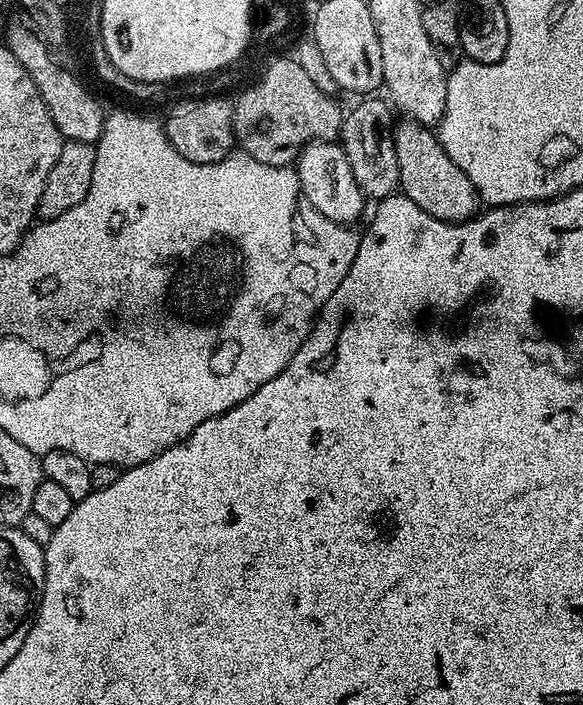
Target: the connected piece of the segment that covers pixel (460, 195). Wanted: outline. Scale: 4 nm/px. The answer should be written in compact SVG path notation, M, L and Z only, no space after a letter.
M401 119L394 128L394 154L398 154L398 174L400 175L399 191L414 206L422 206L426 214L451 224L461 220L470 220L481 211L482 201L476 193L474 182L446 154L440 144L439 135L429 125L420 124L417 120Z

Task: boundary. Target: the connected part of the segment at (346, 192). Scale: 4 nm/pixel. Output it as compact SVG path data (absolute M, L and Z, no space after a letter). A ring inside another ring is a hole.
M313 140L306 145L294 165L294 171L300 183L300 195L318 214L330 218L339 224L355 225L356 219L364 212L366 198L354 182L354 170L346 162L346 154L339 143L331 140Z

